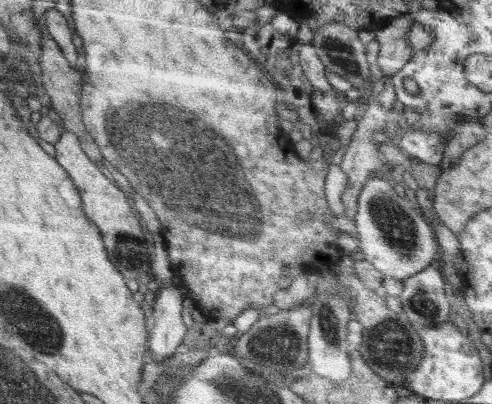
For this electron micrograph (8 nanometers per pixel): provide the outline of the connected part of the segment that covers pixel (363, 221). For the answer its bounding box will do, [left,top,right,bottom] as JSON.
[355,174,441,280]

